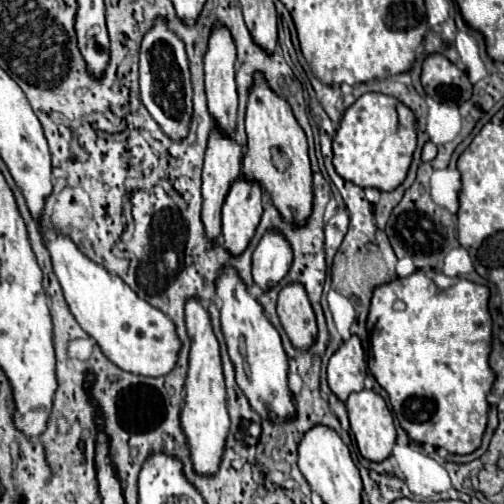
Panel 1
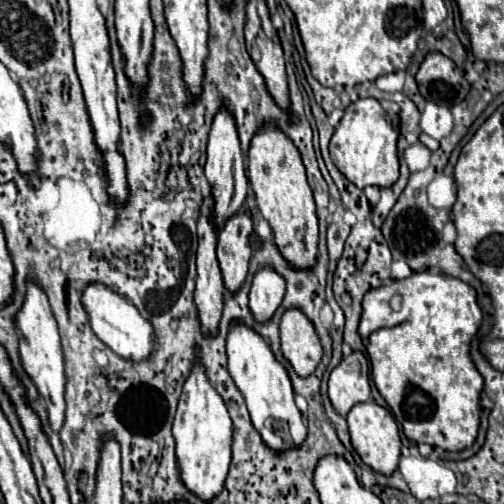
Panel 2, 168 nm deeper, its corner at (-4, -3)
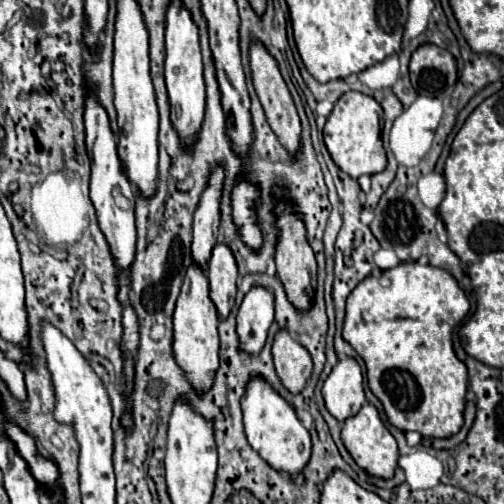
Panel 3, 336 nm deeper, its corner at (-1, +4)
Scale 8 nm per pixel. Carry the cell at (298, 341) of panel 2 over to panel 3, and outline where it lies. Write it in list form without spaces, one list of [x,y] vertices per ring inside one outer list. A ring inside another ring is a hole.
[[[283,328],[277,332],[273,342],[273,362],[285,388],[301,392],[307,378],[313,372],[313,360],[309,350]]]

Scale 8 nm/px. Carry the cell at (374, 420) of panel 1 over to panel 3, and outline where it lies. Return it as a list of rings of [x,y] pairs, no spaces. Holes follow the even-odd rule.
[[[365,402],[363,408],[349,416],[345,422],[343,422],[343,430],[341,430],[341,438],[343,438],[343,444],[345,448],[349,450],[349,454],[353,456],[353,460],[369,474],[373,476],[379,476],[379,478],[391,478],[395,468],[397,468],[397,458],[399,458],[399,450],[397,450],[397,440],[393,438],[393,434],[387,430],[387,426],[383,424],[381,416],[379,416],[379,410]]]

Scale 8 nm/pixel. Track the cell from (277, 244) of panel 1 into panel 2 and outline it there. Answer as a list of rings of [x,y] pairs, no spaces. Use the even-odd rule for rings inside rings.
[[[264,267],[254,275],[248,307],[254,315],[254,319],[258,319],[258,323],[266,323],[272,319],[274,311],[282,303],[284,287],[286,287],[284,279],[270,267]]]

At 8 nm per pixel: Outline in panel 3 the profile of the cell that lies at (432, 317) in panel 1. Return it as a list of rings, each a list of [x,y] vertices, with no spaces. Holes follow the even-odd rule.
[[[401,262],[399,266],[385,270],[383,276],[389,280],[389,286],[383,286],[381,278],[367,276],[367,280],[359,282],[355,292],[347,298],[343,338],[351,342],[365,360],[369,388],[381,400],[385,414],[395,428],[419,432],[423,438],[451,438],[465,422],[465,394],[469,388],[467,366],[453,350],[453,328],[469,314],[471,304],[457,280],[447,270],[431,264]]]

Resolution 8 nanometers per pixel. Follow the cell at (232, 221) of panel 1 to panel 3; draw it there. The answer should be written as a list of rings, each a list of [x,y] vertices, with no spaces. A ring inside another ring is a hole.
[[[217,244],[213,248],[207,272],[211,284],[211,300],[215,300],[215,308],[219,316],[225,318],[235,304],[237,280],[239,280],[239,268],[227,244]]]

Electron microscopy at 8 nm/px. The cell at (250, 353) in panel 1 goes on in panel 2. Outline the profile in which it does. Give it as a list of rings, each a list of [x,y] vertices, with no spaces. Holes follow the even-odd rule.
[[[234,323],[228,333],[226,349],[228,349],[228,371],[236,387],[244,395],[250,421],[254,429],[260,433],[266,447],[270,447],[276,453],[300,447],[306,439],[308,427],[306,427],[302,413],[298,411],[294,403],[294,391],[288,379],[288,373],[274,359],[274,353],[270,351],[268,343],[256,331],[248,329],[246,325]]]

